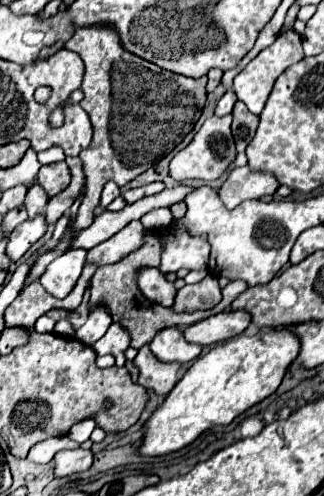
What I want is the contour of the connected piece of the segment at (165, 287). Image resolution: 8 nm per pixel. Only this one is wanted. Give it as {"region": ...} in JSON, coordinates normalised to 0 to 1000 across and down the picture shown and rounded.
{"region":[[[435,542],[429,546],[429,583],[460,603],[503,619],[534,619],[546,583],[534,571],[522,571],[509,558],[497,558],[491,542]]]}

